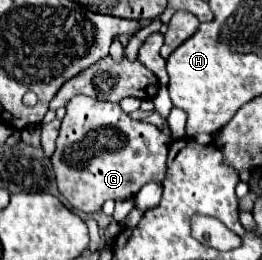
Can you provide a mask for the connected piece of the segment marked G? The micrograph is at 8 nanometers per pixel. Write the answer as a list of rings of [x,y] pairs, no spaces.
[[[75,96],[67,104],[67,114],[61,122],[57,138],[57,150],[51,156],[59,192],[71,202],[73,208],[83,210],[87,214],[99,212],[105,200],[129,200],[147,182],[161,184],[167,178],[167,144],[171,144],[171,138],[167,134],[163,134],[149,122],[133,120],[119,108],[119,104],[101,102],[87,96]]]

